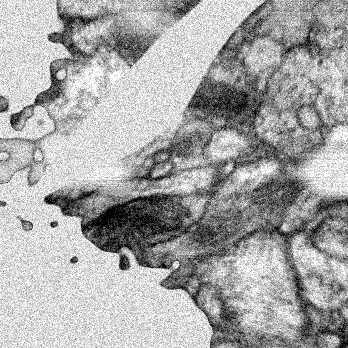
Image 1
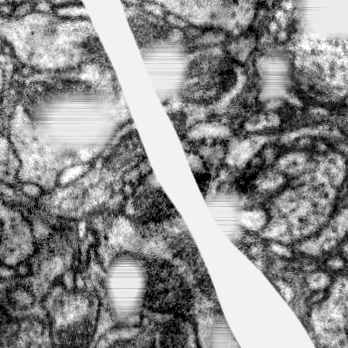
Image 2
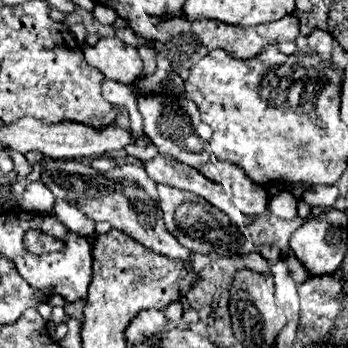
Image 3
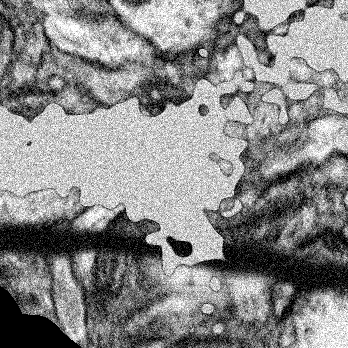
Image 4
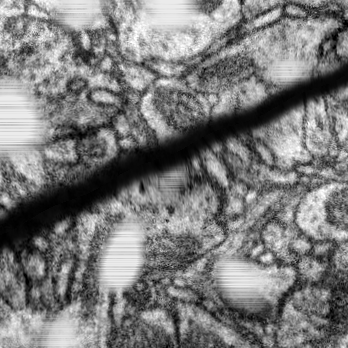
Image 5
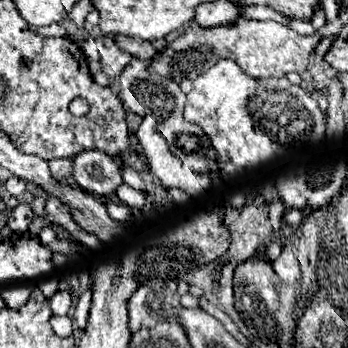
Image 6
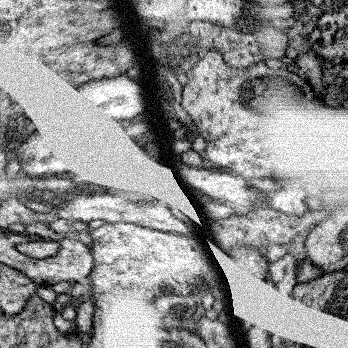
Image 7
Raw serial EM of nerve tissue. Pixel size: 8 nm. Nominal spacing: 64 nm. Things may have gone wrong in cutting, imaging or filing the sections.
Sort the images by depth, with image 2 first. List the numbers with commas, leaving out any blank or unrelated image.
2, 5, 6, 7, 3, 4, 1

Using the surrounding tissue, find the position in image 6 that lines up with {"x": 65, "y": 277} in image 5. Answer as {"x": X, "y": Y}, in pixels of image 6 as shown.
{"x": 89, "y": 300}

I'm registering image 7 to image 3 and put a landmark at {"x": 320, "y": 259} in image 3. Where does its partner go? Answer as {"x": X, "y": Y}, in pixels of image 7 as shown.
{"x": 327, "y": 263}

